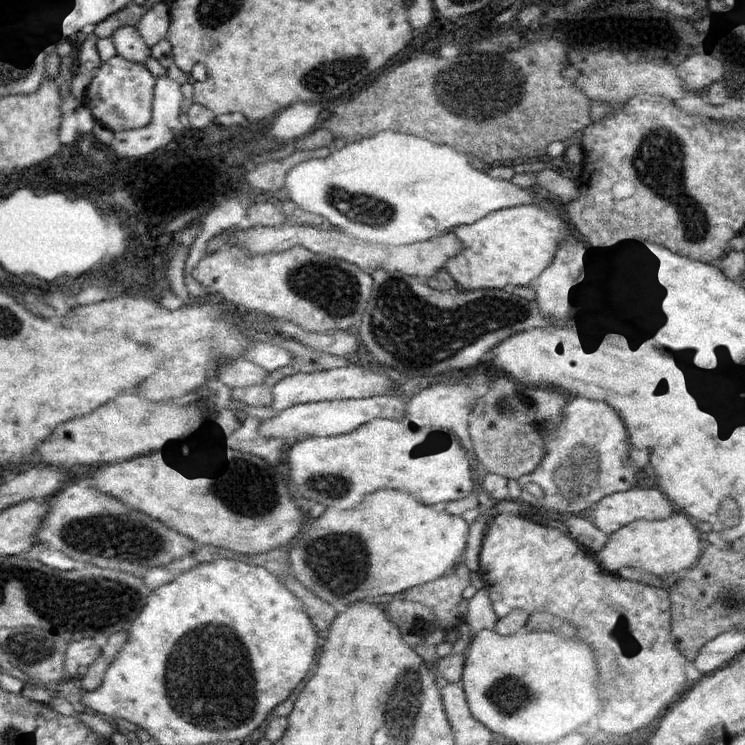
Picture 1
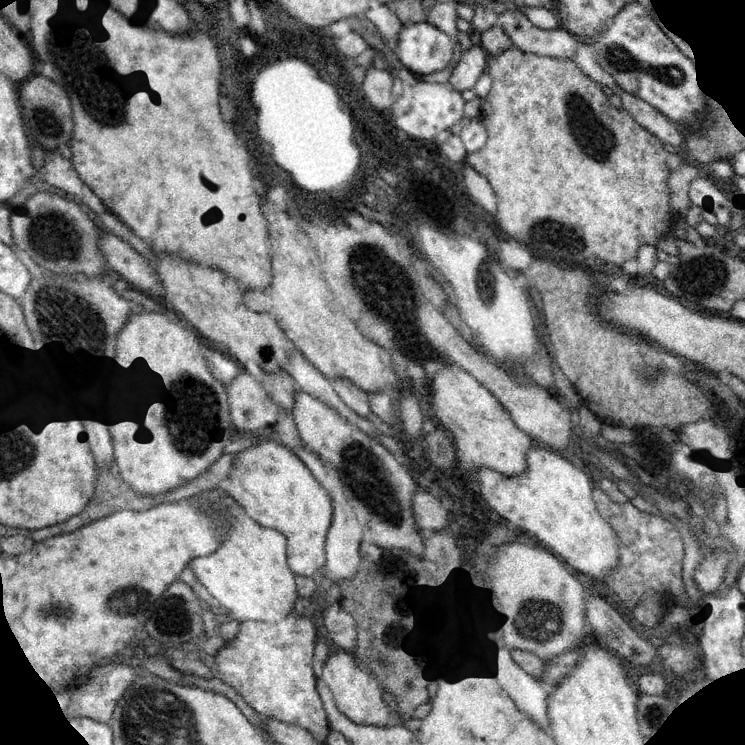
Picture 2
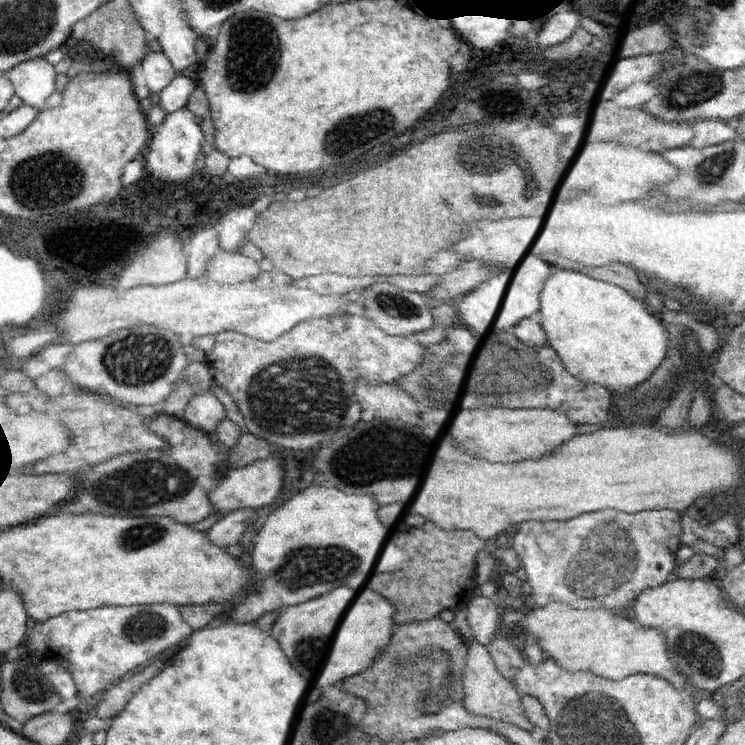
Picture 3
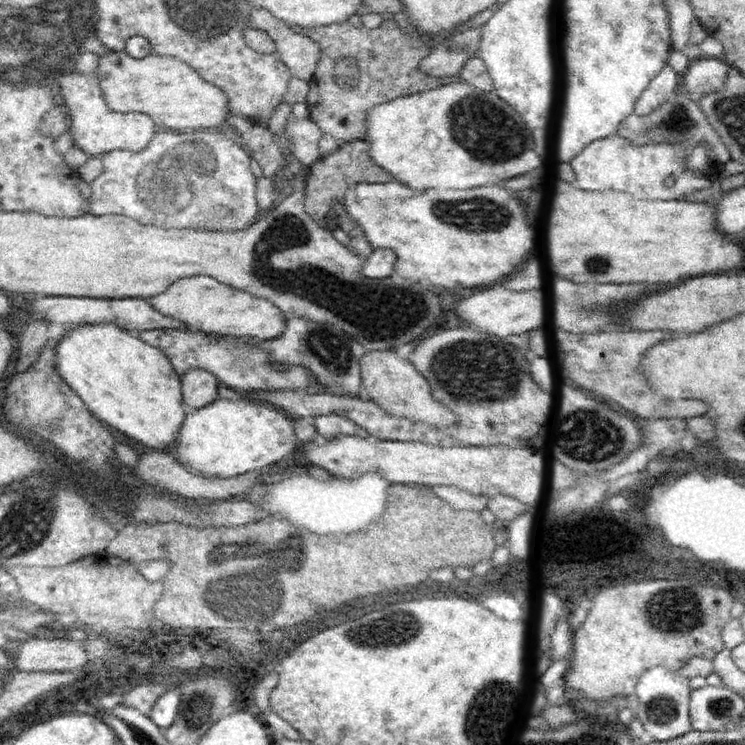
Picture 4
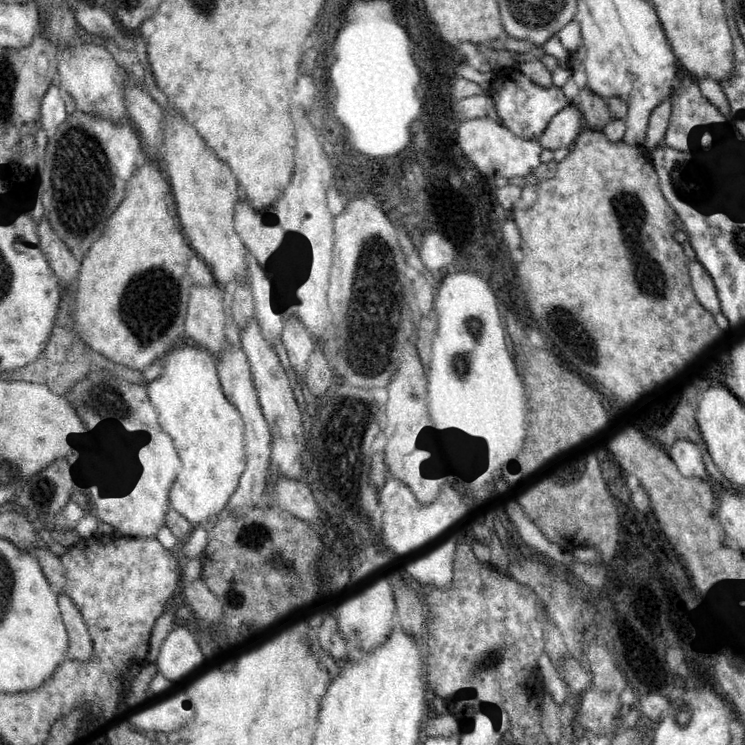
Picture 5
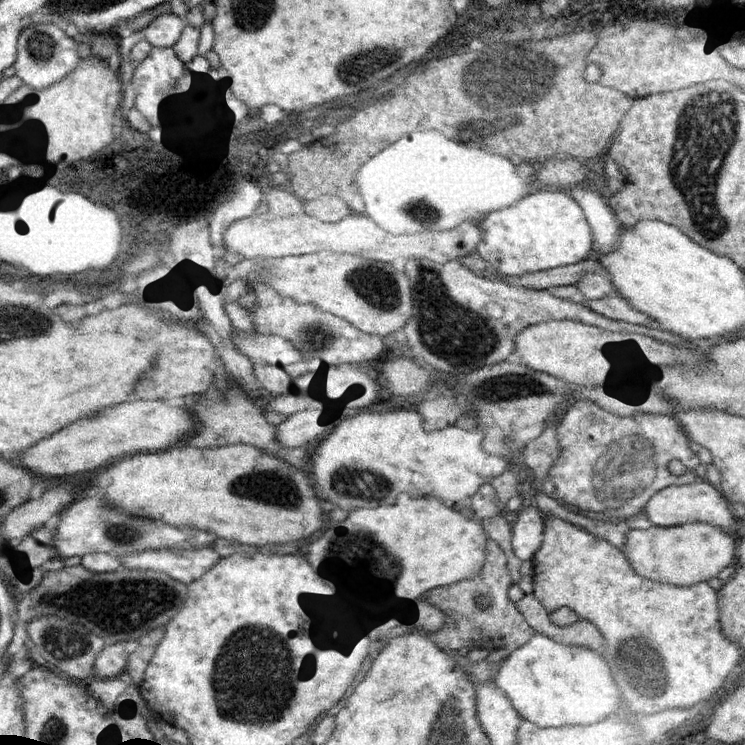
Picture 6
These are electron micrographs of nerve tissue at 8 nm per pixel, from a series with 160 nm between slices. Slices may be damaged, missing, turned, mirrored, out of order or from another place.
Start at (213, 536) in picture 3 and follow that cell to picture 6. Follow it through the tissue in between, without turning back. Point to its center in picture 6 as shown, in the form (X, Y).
(303, 428)

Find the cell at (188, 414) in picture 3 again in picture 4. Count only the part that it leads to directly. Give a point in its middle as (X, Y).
(589, 437)

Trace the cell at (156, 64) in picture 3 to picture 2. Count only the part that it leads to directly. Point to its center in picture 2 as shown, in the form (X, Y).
(473, 64)

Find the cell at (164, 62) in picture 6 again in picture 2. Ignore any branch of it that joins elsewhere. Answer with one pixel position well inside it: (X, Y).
(422, 49)

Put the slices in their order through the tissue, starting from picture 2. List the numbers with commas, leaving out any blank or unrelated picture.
2, 5, 1, 6, 4, 3

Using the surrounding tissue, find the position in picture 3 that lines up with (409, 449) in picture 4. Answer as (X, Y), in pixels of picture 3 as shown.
(348, 319)

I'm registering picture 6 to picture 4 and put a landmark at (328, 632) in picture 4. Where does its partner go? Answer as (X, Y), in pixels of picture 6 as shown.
(411, 51)

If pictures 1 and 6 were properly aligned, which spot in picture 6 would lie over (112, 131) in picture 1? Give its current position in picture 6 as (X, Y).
(154, 129)

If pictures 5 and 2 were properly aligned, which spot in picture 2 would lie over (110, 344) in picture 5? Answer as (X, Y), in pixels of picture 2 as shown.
(162, 449)

